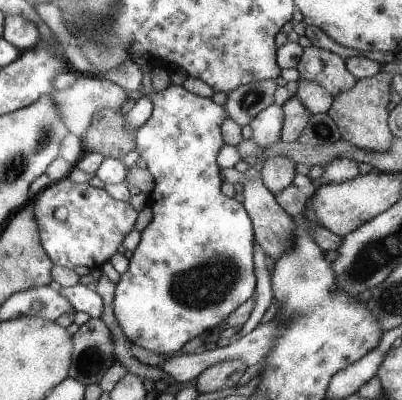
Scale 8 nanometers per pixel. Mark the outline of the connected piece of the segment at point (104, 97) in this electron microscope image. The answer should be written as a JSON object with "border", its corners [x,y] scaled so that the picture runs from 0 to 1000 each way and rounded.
{"border":[[[201,185],[177,220],[129,233],[162,315],[199,348],[244,273],[294,273],[323,245],[294,210],[214,185]]]}

